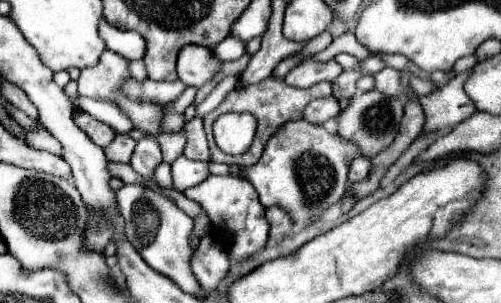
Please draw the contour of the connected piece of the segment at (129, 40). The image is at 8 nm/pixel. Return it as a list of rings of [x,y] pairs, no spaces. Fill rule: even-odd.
[[[101,19],[101,37],[105,39],[109,51],[115,51],[131,61],[143,59],[147,51],[147,43],[137,31],[121,31],[121,29],[109,27],[105,19]]]

